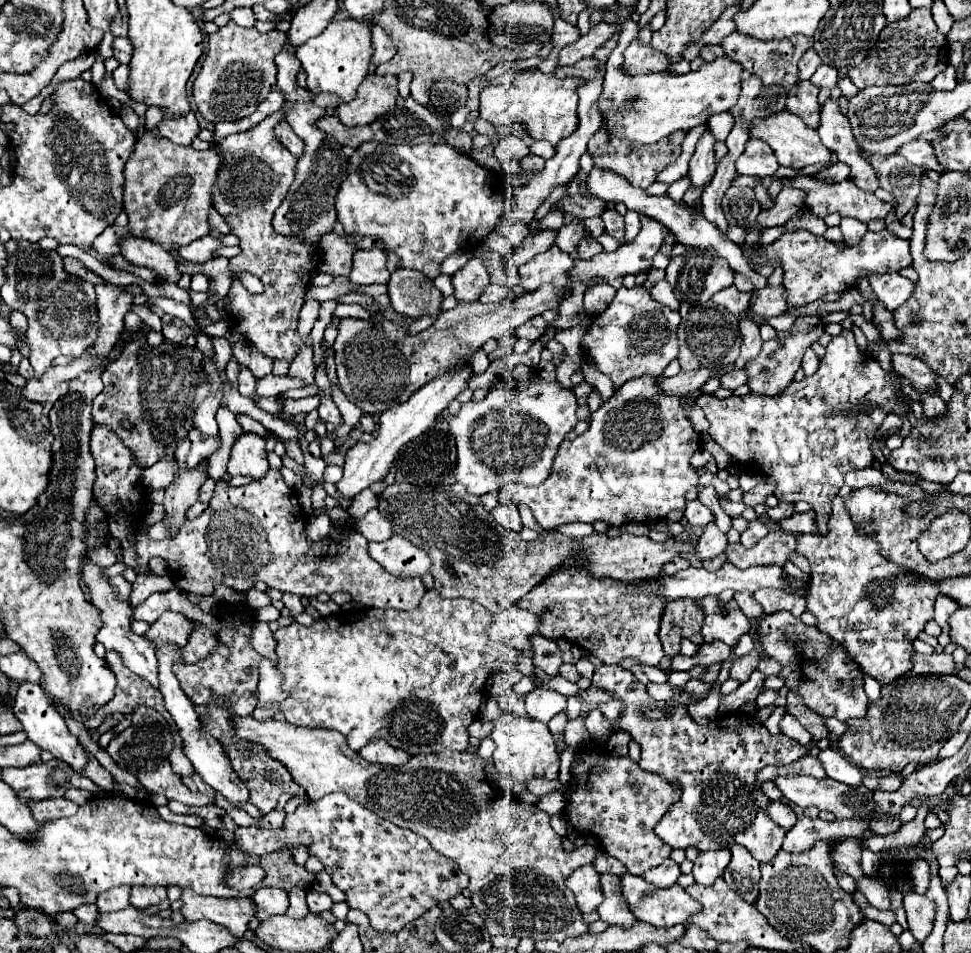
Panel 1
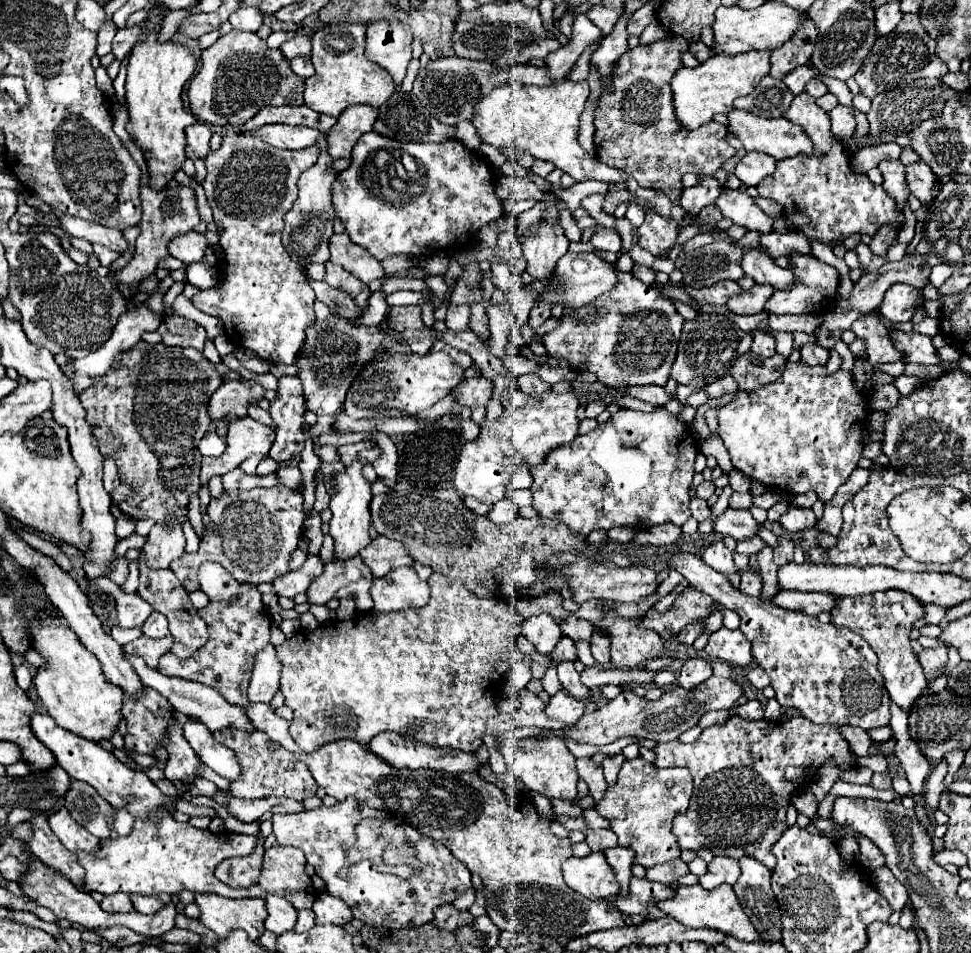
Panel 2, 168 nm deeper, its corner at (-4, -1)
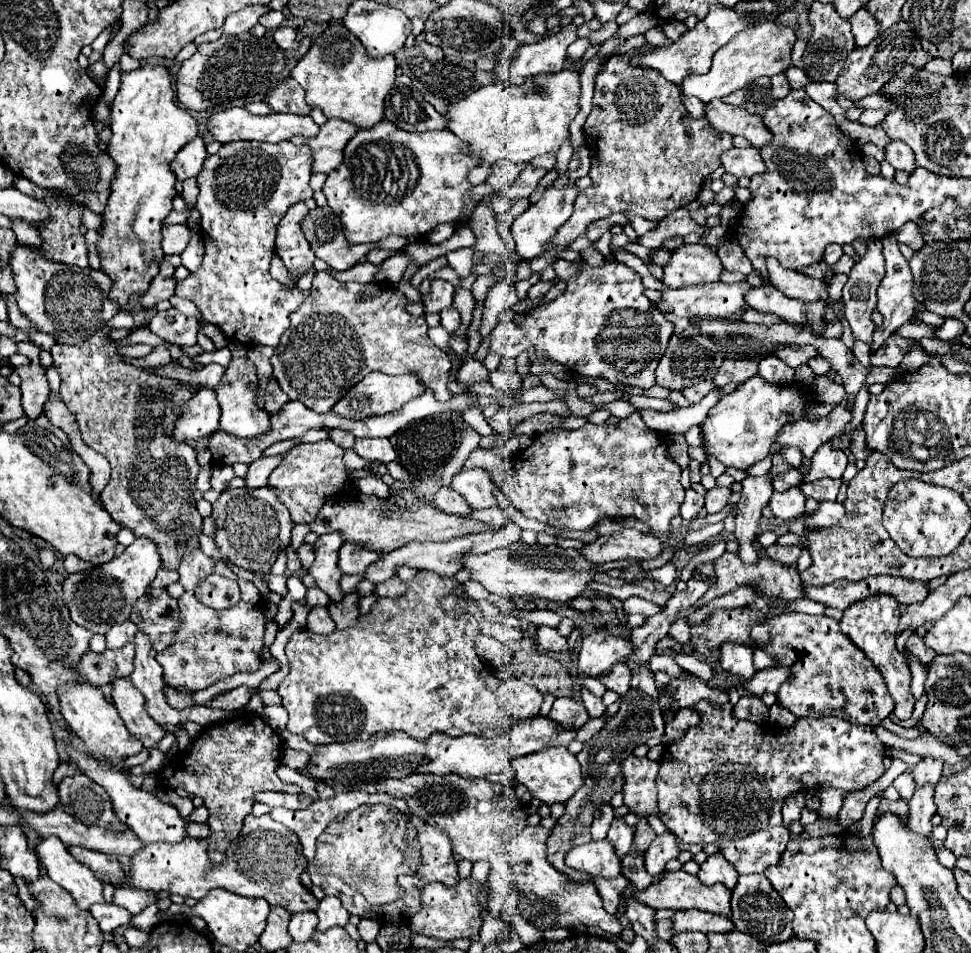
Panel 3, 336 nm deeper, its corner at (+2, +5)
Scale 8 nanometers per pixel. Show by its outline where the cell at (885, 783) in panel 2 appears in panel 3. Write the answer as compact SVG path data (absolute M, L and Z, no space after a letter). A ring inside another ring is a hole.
M700 703L698 711L702 713L702 723L698 727L692 727L686 731L686 735L678 741L674 741L672 745L666 747L662 761L660 761L660 783L658 783L658 807L660 807L660 819L664 821L664 825L668 827L668 831L674 831L674 835L684 841L684 843L716 843L720 845L720 849L725 849L726 859L734 865L739 874L763 873L768 867L777 865L780 861L782 851L789 840L790 831L782 825L782 803L788 795L802 791L806 785L802 781L804 775L808 775L808 789L814 789L818 785L830 785L830 787L838 787L844 791L856 791L856 789L864 789L870 783L874 783L876 779L880 779L884 775L884 745L880 743L880 739L872 733L872 729L868 725L854 725L848 723L844 719L838 717L822 717L822 719L796 719L792 727L778 727L778 725L770 725L770 723L752 723L752 721L744 721L738 719L734 715L734 707L730 703L720 705L720 707L712 707L708 703Z

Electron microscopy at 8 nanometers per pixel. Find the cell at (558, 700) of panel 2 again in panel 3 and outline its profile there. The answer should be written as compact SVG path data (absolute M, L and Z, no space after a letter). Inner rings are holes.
M558 697L552 705L552 711L548 713L550 719L554 719L556 723L570 727L570 729L578 729L580 725L584 725L588 721L588 711L584 709L584 705L578 699L570 699L570 697Z

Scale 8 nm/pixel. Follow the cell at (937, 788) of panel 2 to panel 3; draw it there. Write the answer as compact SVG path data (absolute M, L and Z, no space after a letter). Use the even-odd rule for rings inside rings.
M926 783L922 787L918 787L912 795L912 799L908 801L910 805L910 815L908 815L908 825L912 831L928 835L932 833L932 815L936 813L936 805L934 805L934 785Z

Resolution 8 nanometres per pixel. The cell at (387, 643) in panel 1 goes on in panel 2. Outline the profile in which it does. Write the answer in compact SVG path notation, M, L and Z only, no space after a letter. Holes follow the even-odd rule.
M432 573L432 577L428 579L428 585L430 585L430 601L424 607L420 607L420 609L394 611L394 613L370 611L370 613L366 613L362 617L356 617L356 623L354 621L344 621L344 623L338 623L338 627L334 627L334 625L320 625L312 633L298 633L292 639L286 639L280 647L276 647L278 661L282 663L280 691L286 697L286 705L294 709L294 719L290 723L290 735L300 745L302 751L310 753L310 751L316 751L322 745L338 741L338 739L350 739L350 741L356 741L360 745L366 745L374 735L378 735L382 731L396 731L396 733L402 733L404 737L410 737L410 739L416 739L416 741L426 741L426 743L436 745L436 747L452 747L452 749L460 749L460 751L476 751L482 745L482 737L484 735L500 737L502 733L506 733L510 729L516 729L516 727L520 729L520 727L544 727L546 725L544 721L550 719L544 713L546 705L538 699L538 695L530 697L528 689L520 691L518 721L516 721L514 715L506 715L504 717L504 713L496 705L496 695L498 695L496 685L498 685L498 679L500 679L502 659L520 659L520 653L518 653L518 647L516 647L516 639L522 633L522 629L520 629L522 617L518 615L518 611L512 607L512 617L510 617L510 605L508 605L506 599L476 597L470 589L464 587L464 583L460 583L456 579L450 579L450 577L444 577L442 573Z

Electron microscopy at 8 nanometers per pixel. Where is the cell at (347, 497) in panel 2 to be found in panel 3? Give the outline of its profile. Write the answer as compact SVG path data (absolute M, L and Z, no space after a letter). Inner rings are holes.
M328 533L320 535L316 545L316 559L310 567L310 575L318 583L322 591L326 591L332 599L332 603L342 601L342 591L340 591L340 567L338 567L338 549L344 543L344 537L340 533Z

